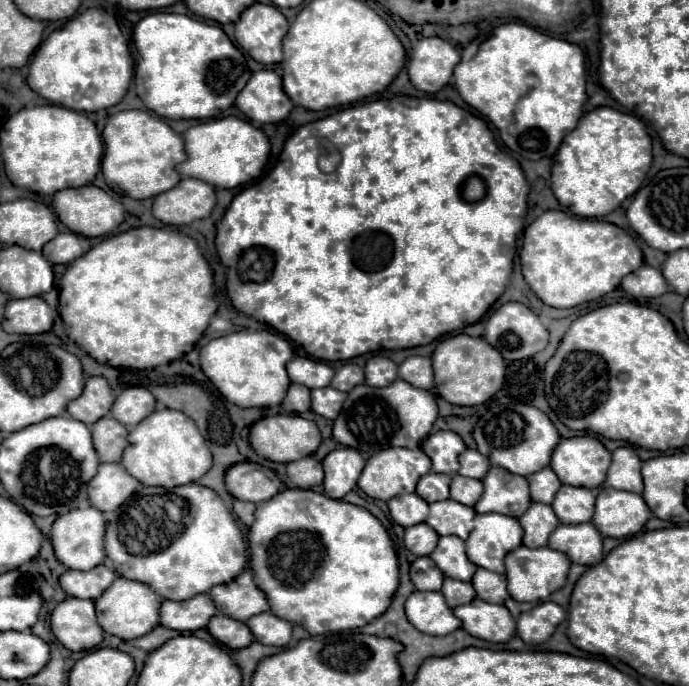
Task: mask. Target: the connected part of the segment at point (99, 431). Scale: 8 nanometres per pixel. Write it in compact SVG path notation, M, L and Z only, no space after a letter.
M107 415L101 417L97 423L93 423L91 433L93 433L93 445L99 453L99 459L103 463L119 463L125 447L129 445L127 443L129 433L125 425L117 423L117 419Z

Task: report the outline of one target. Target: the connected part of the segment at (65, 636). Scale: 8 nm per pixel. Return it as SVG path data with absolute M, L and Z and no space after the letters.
M67 597L51 613L51 629L57 641L71 651L87 651L103 641L103 629L95 619L93 601Z

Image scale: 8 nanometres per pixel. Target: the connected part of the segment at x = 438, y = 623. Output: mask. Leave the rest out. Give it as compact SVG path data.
M413 591L405 603L407 619L427 635L449 635L461 627L453 609L445 603L441 593Z

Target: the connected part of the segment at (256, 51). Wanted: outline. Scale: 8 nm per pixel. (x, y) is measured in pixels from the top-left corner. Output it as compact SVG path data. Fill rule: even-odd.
M253 3L235 23L235 39L239 47L259 63L279 63L283 59L281 39L289 29L283 13L273 5Z

